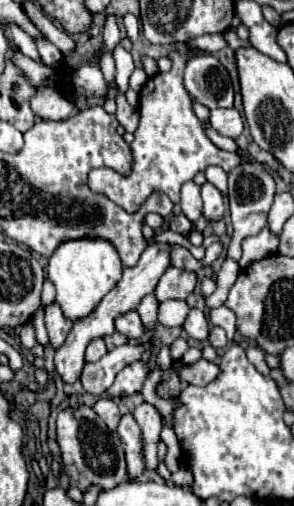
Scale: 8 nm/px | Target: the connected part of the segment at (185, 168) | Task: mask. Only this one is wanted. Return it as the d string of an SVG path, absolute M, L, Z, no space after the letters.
M187 48L187 52L171 52L167 56L173 62L171 70L151 76L139 94L139 126L135 130L135 140L129 146L133 156L131 172L119 174L105 166L89 172L91 190L105 194L129 214L137 212L153 192L167 194L171 202L177 204L181 184L193 180L195 174L203 172L207 166L219 166L225 172L231 172L235 166L243 164L243 158L237 152L219 150L207 138L201 120L195 116L193 102L183 90L183 68L189 60L187 54L203 54L203 50Z

